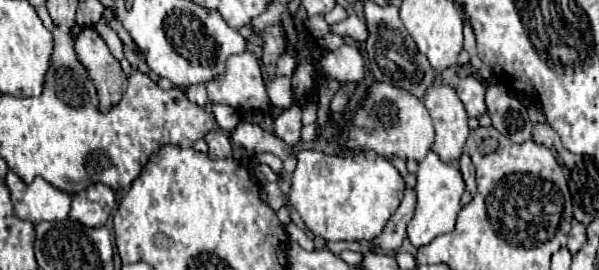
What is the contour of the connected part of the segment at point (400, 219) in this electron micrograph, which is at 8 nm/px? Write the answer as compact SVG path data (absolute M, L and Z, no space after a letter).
M406 189L400 207L396 209L396 213L388 221L388 225L382 229L382 233L374 239L376 245L382 243L380 245L382 251L392 253L392 251L400 249L400 245L402 245L402 241L406 237L406 225L412 219L414 209L416 209L416 193L414 193L414 189Z

